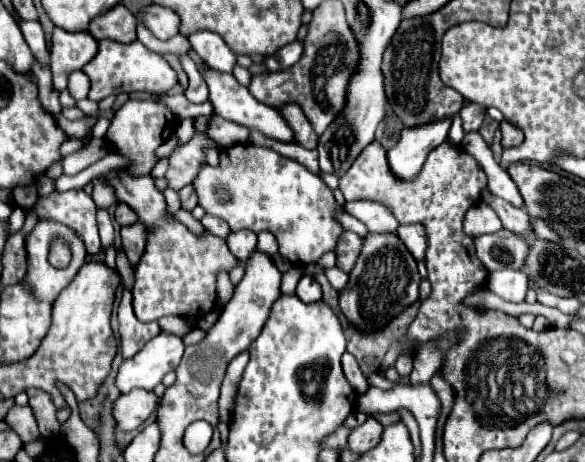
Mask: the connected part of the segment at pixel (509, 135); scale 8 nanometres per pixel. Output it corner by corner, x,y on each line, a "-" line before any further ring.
501,121
501,133
503,133
503,139
501,139
503,149
517,147
517,145
521,145
521,141
523,141
523,133
521,133
521,129
513,127
513,125
507,123
507,121

